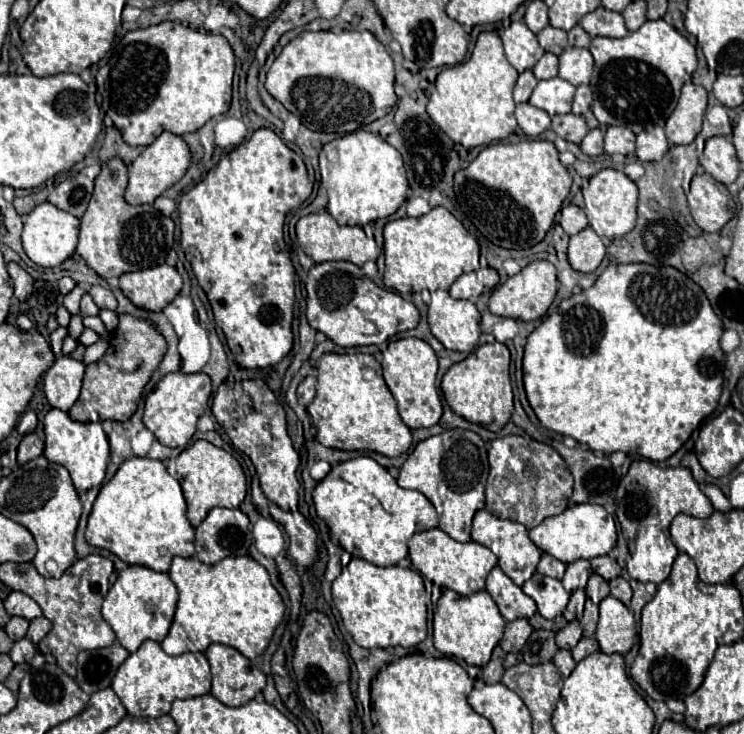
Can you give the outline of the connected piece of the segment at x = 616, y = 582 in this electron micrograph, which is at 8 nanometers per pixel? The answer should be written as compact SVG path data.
M621 576L613 578L609 582L609 588L611 588L611 596L621 600L623 604L629 604L629 600L631 600L631 586L629 586L629 582L625 578L621 578Z

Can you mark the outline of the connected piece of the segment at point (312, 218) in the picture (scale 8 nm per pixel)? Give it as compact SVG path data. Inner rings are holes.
M315 212L303 216L296 224L296 238L307 256L315 262L327 260L347 260L357 266L363 266L367 260L377 260L379 248L374 238L369 238L361 226L339 226L329 212Z

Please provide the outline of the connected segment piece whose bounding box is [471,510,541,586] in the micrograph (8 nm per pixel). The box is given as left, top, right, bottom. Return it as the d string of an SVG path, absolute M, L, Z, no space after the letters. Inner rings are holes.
M479 510L473 518L473 530L471 530L471 538L483 546L487 546L497 558L499 558L499 568L511 576L511 580L515 580L515 584L523 584L525 580L529 580L539 564L541 558L541 550L529 540L527 536L527 528L519 522L513 520L501 520L497 516L493 516L487 510Z

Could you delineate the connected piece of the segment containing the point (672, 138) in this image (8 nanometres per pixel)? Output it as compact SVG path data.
M687 82L681 98L665 124L665 136L671 144L691 144L701 132L701 120L707 108L707 92L703 86Z

